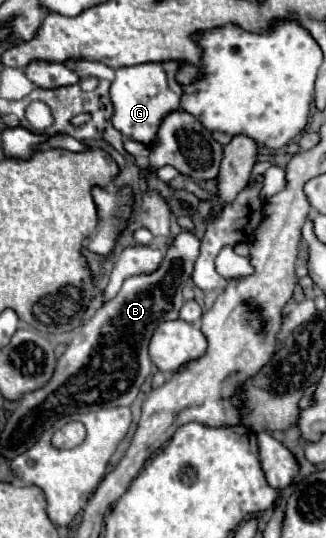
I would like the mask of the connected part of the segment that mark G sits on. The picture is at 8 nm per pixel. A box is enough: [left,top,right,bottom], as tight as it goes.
[110,62,182,148]

